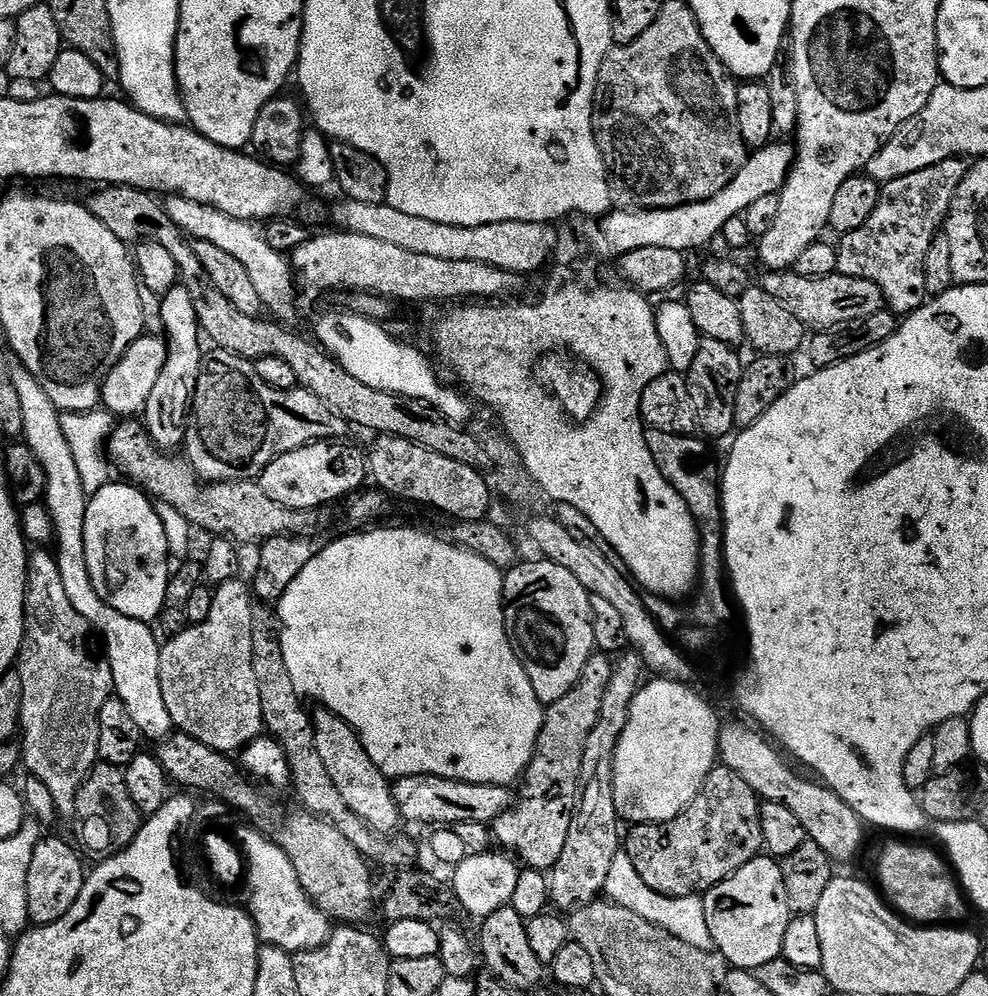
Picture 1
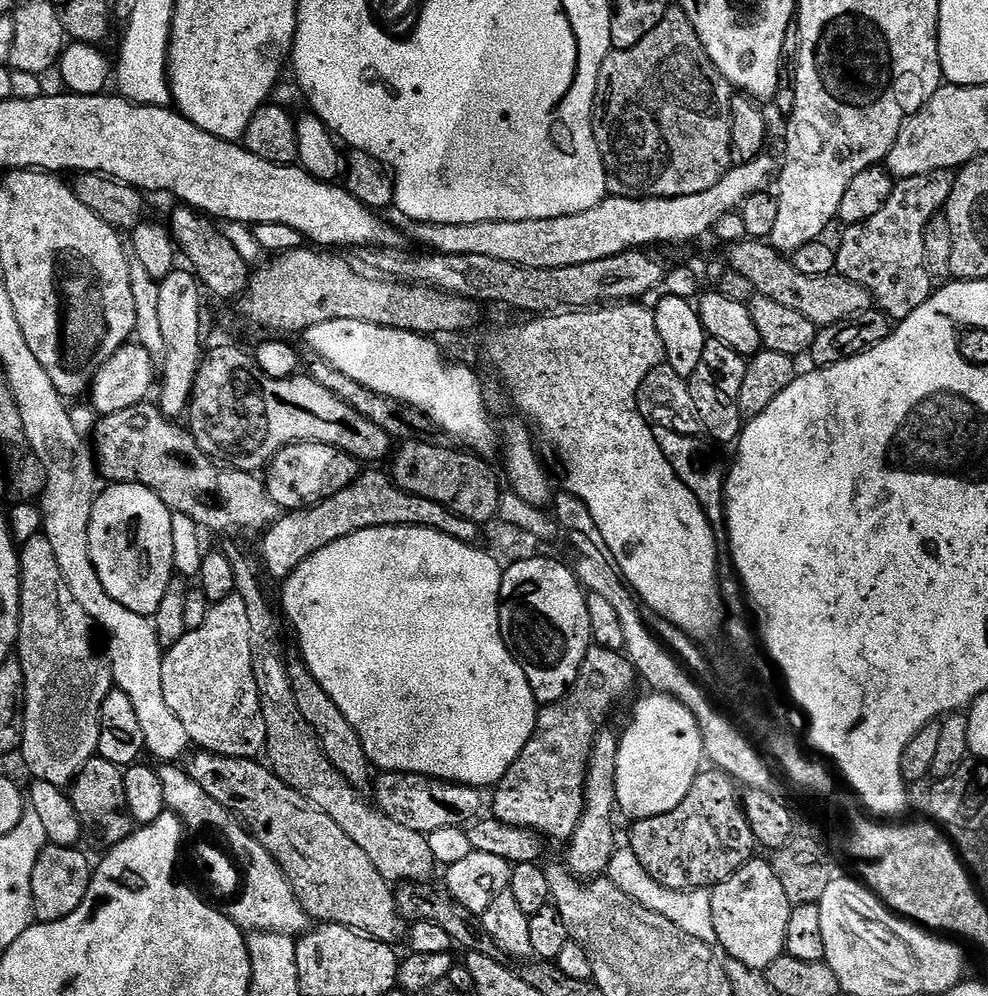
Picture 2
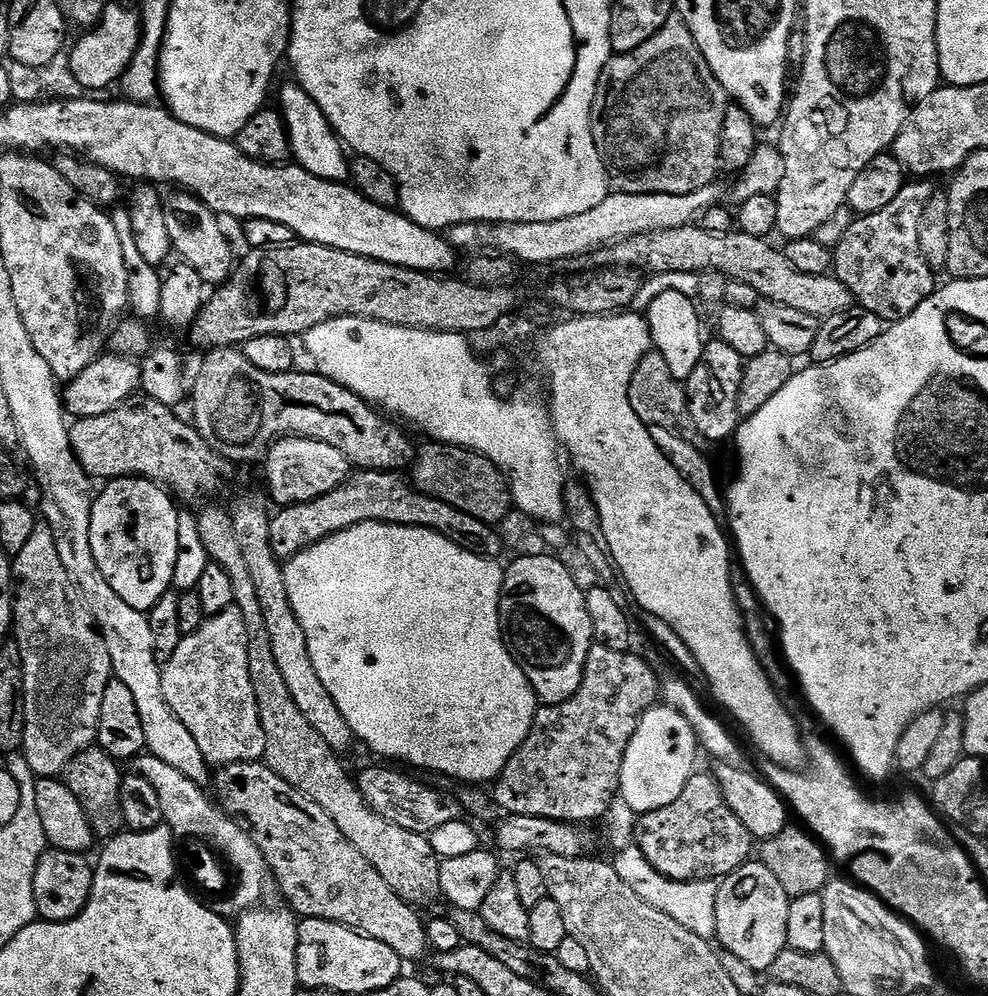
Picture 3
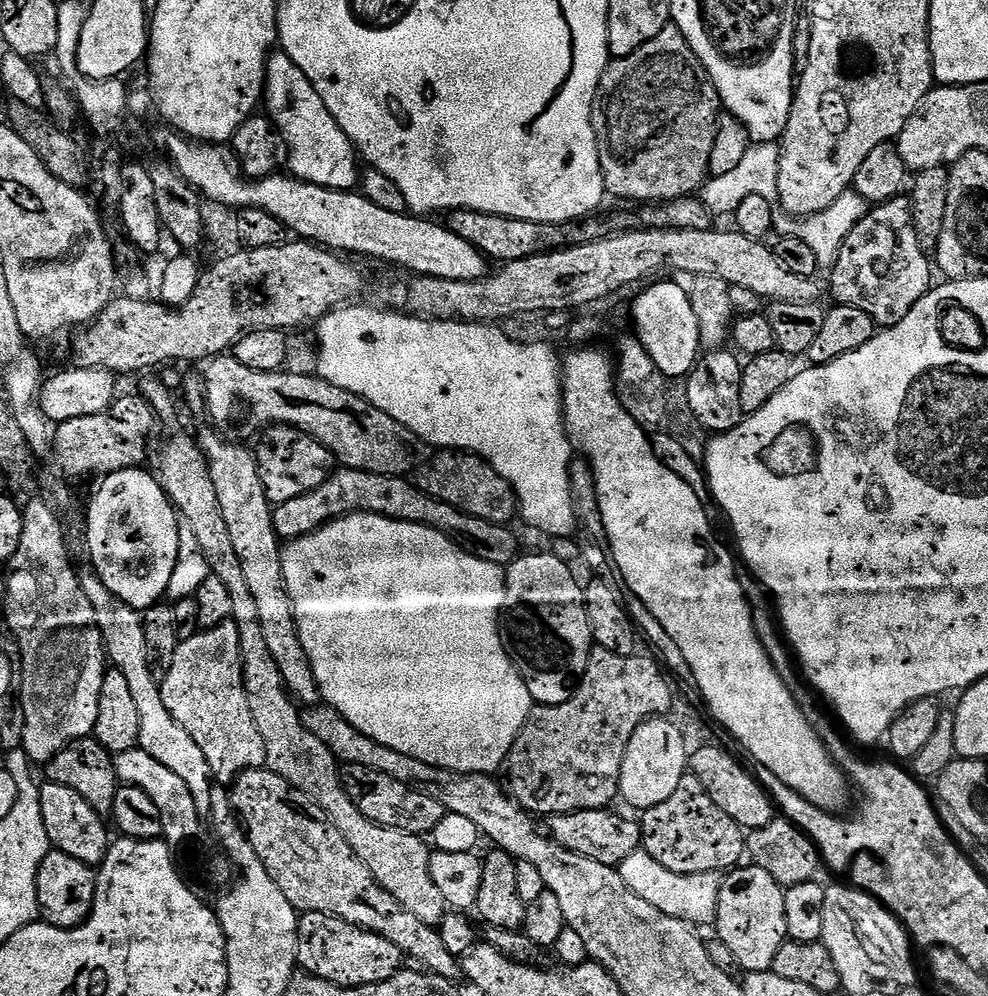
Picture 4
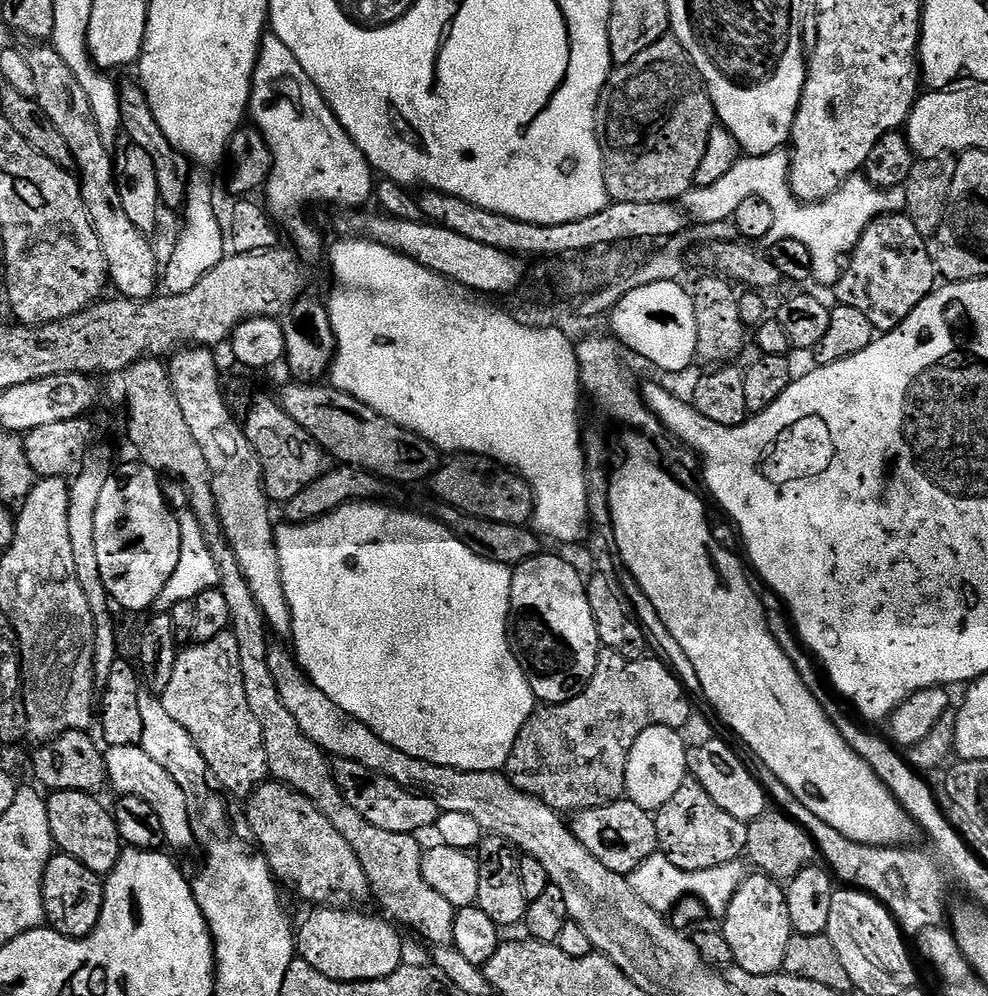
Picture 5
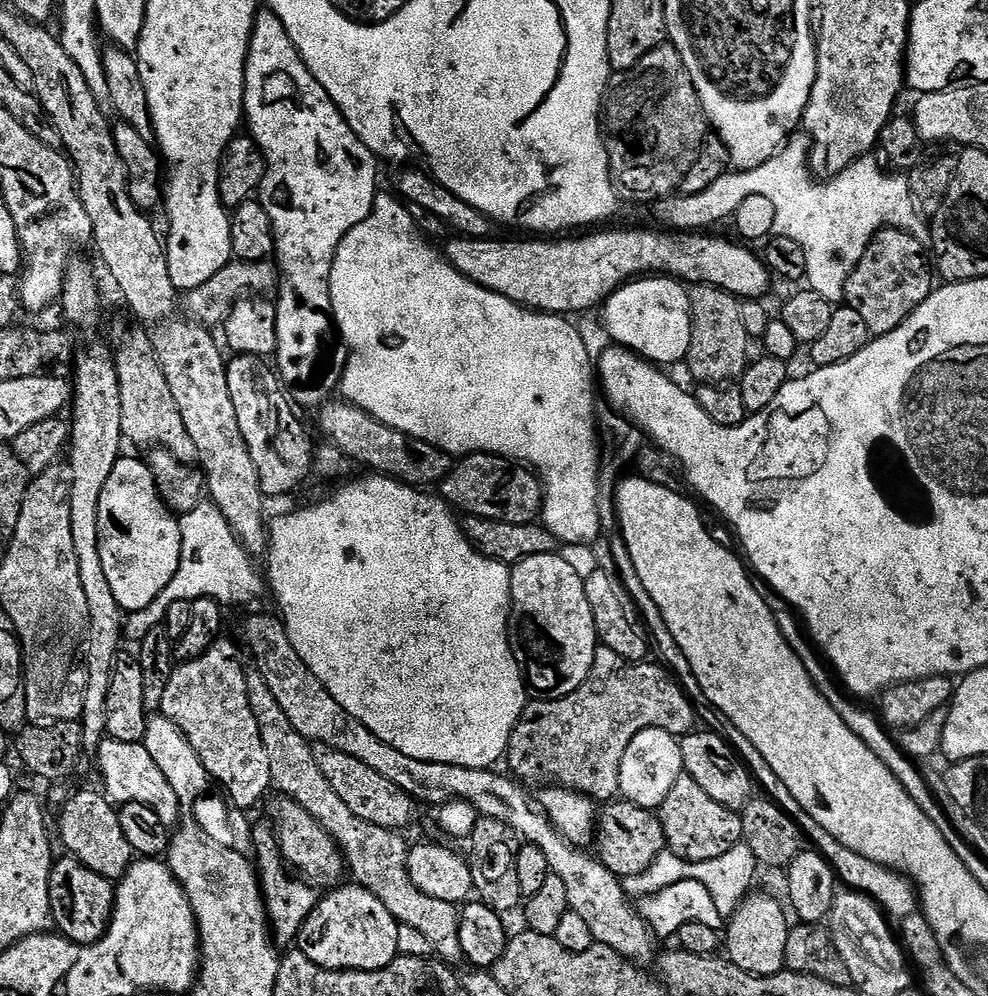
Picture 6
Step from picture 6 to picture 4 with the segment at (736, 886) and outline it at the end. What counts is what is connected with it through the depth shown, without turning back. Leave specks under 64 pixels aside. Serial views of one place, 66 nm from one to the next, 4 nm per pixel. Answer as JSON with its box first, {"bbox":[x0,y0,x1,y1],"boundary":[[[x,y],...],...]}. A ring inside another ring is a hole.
{"bbox":[618,850,722,926],"boundary":[[[643,850],[630,854],[630,858],[626,858],[620,863],[618,871],[622,882],[626,882],[626,886],[630,890],[634,890],[634,894],[638,894],[638,898],[646,898],[646,902],[650,902],[650,906],[662,910],[662,914],[670,914],[693,926],[715,925],[718,896],[722,883],[721,877],[717,873],[707,872],[706,874],[686,874],[685,876],[674,874],[674,870],[666,870],[666,866],[654,862],[654,858],[650,858],[650,854]]]}

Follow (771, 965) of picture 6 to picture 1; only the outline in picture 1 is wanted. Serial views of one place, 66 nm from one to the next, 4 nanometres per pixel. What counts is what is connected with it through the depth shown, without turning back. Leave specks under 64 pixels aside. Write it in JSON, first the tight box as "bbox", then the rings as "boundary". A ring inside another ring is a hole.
{"bbox":[702,854,794,970],"boundary":[[[768,854],[754,857],[742,870],[703,893],[702,899],[715,951],[720,951],[731,967],[755,970],[766,966],[766,962],[781,959],[786,926],[790,926],[794,913],[786,898],[784,870],[779,859]]]}

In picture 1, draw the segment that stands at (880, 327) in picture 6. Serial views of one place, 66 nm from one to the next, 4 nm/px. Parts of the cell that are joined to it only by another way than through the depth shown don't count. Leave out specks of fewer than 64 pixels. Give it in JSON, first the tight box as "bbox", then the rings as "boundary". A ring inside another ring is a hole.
{"bbox":[836,158,970,318],"boundary":[[[957,158],[943,160],[926,170],[914,170],[914,174],[906,174],[902,178],[894,178],[889,184],[883,185],[878,198],[878,206],[874,214],[858,230],[845,232],[839,237],[836,253],[838,262],[836,272],[850,278],[866,278],[866,282],[874,282],[878,290],[882,290],[884,302],[889,312],[895,312],[903,318],[917,312],[929,299],[926,290],[926,254],[932,245],[932,239],[941,231],[948,218],[948,207],[962,182],[966,178],[970,164],[967,159]]]}

